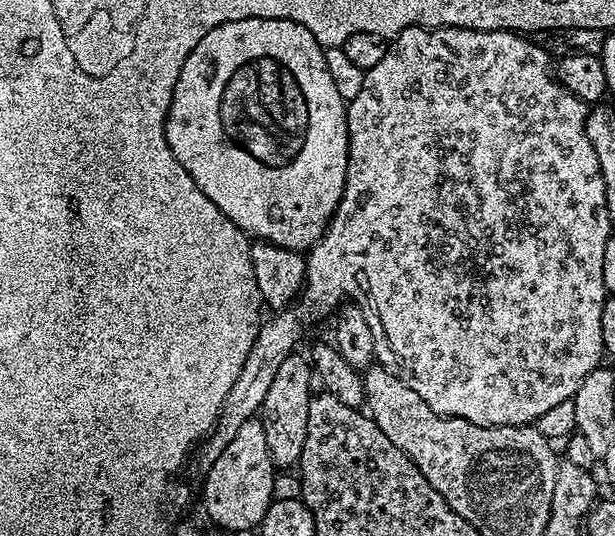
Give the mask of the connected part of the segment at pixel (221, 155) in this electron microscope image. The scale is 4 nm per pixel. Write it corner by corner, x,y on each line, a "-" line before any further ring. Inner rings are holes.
247,17
237,21
227,21
214,31
210,31
190,51
182,71
178,75
178,83
172,92
172,102
168,108
168,117
164,120
164,134
166,143
170,143
170,151
174,151
174,159
186,167
190,179
198,183
202,195
222,211
231,221
247,233
249,238
257,241
268,241
272,245
307,251
315,245
316,241
326,231
329,219
334,215
338,203
344,194
344,180
348,166
348,111
342,95
338,95
334,87
334,79
330,79
330,70
326,67
324,49
302,27
286,19
273,17

